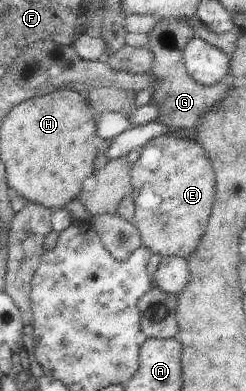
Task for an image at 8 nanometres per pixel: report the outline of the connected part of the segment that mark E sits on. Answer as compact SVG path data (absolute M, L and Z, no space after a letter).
M164 134L149 140L141 149L141 155L132 164L132 195L134 199L134 226L139 230L141 246L148 247L153 254L163 257L193 255L199 239L208 226L214 206L216 173L212 163L205 157L206 151L201 144L183 134Z

